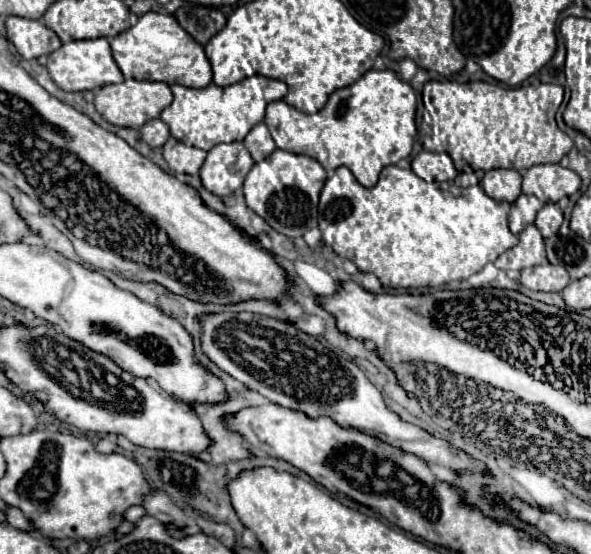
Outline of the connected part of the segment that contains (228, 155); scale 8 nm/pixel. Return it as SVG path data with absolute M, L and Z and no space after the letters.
M241 141L215 145L201 167L203 187L215 195L231 195L243 185L251 167L253 159Z

